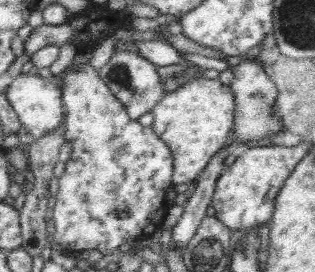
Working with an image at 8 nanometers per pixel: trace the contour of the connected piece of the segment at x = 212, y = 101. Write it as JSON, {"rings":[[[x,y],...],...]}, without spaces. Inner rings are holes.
{"rings":[[[203,74],[197,79],[193,79],[185,85],[175,88],[175,91],[166,93],[152,109],[153,122],[152,128],[158,134],[159,139],[164,141],[173,154],[173,173],[172,183],[190,184],[196,179],[209,160],[224,147],[229,133],[234,124],[235,98],[230,86],[222,84],[219,79],[206,78]]]}

